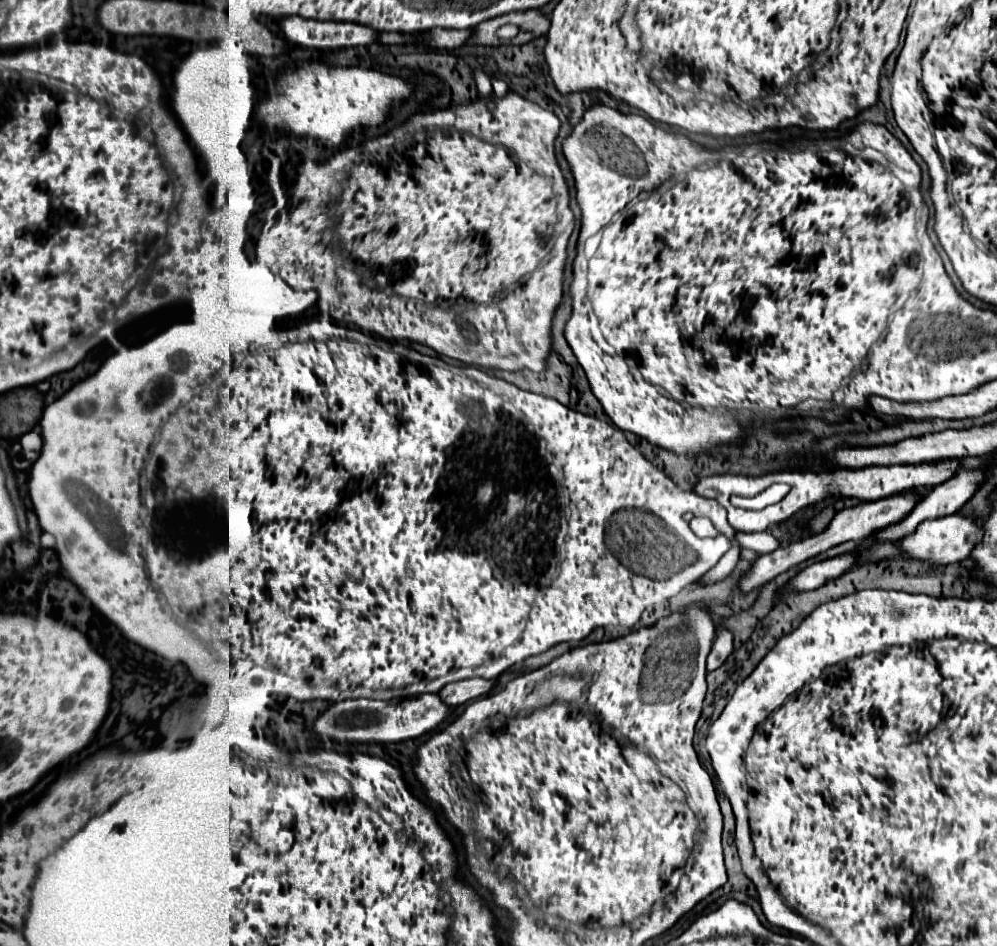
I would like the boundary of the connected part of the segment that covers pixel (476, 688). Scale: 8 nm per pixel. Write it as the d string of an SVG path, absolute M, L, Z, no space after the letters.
M475 677L475 679L469 679L469 681L449 683L439 693L441 693L441 699L445 699L445 703L449 703L451 707L457 707L457 705L461 705L465 701L487 695L495 685L497 685L497 679Z

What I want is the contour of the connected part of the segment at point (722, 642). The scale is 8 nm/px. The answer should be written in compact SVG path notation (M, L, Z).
M721 631L707 657L707 671L717 669L731 655L731 651L733 651L733 637L729 631Z

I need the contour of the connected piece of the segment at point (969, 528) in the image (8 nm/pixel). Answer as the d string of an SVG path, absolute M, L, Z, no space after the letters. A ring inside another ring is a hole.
M953 513L953 515L941 517L941 519L921 523L921 527L917 527L917 531L913 535L907 535L905 539L899 541L899 549L905 557L947 565L947 563L967 559L979 539L981 539L981 525L969 517L961 517L959 513Z

